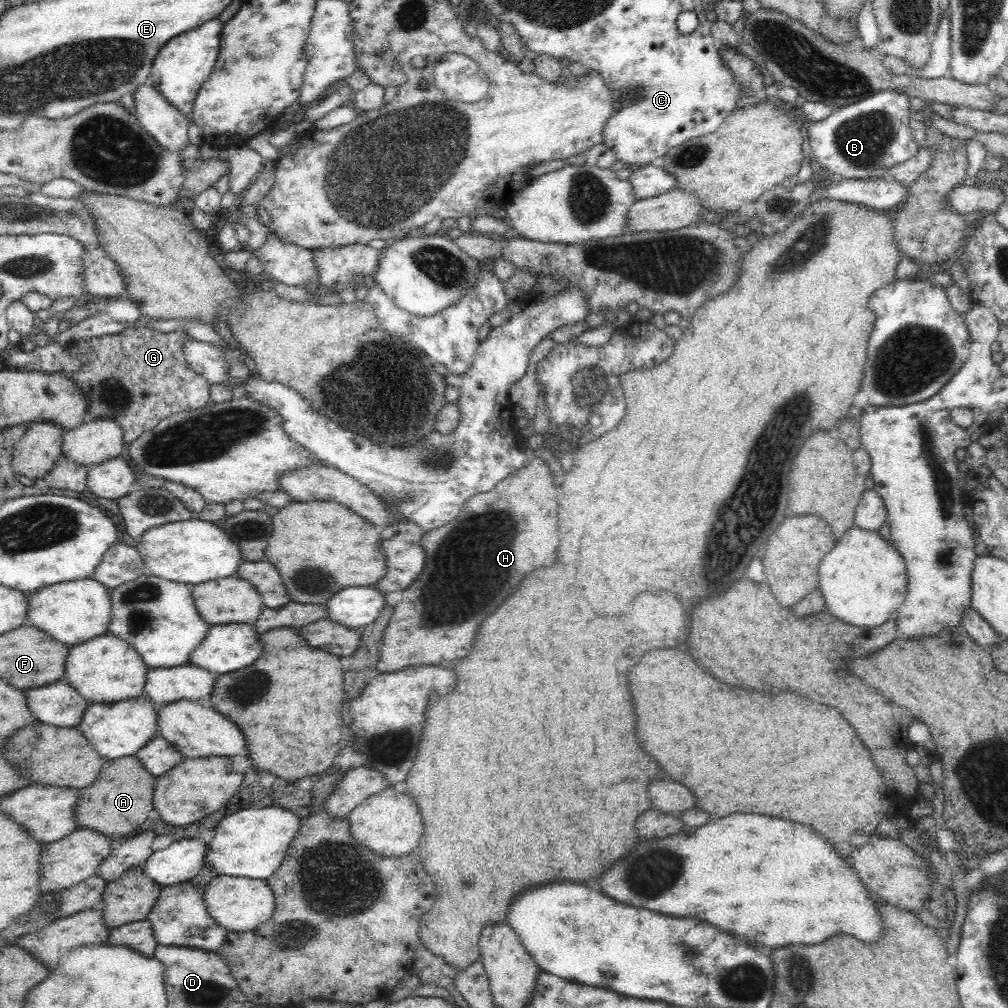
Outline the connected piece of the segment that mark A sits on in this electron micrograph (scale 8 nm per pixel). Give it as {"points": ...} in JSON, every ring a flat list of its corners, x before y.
{"points":[[136,755,109,760,92,786,84,790,80,788,82,794,78,794,78,802,74,806,76,824,112,838,132,834,132,830,140,826,152,810,152,790,156,782,140,764]]}

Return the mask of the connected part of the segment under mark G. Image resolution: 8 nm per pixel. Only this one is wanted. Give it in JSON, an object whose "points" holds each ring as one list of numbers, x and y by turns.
{"points":[[134,327,66,345,67,353,81,358,83,364,68,377,87,400,87,418,113,420,123,430,123,441,131,443,171,414,208,405,208,381,190,368,183,355,184,341,189,338,182,329,163,333]]}

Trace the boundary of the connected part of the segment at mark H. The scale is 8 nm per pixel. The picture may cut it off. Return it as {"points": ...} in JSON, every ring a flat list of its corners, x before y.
{"points":[[532,453,523,467,509,474,492,490,469,498,453,522,424,534,421,543,426,553,426,566,415,582,402,591,401,600,393,608,381,640,380,658,375,664,378,674,396,672,408,665,444,666,442,662,466,656,472,650,478,624,512,594,524,574,556,560,559,488,554,482,543,457]]}

